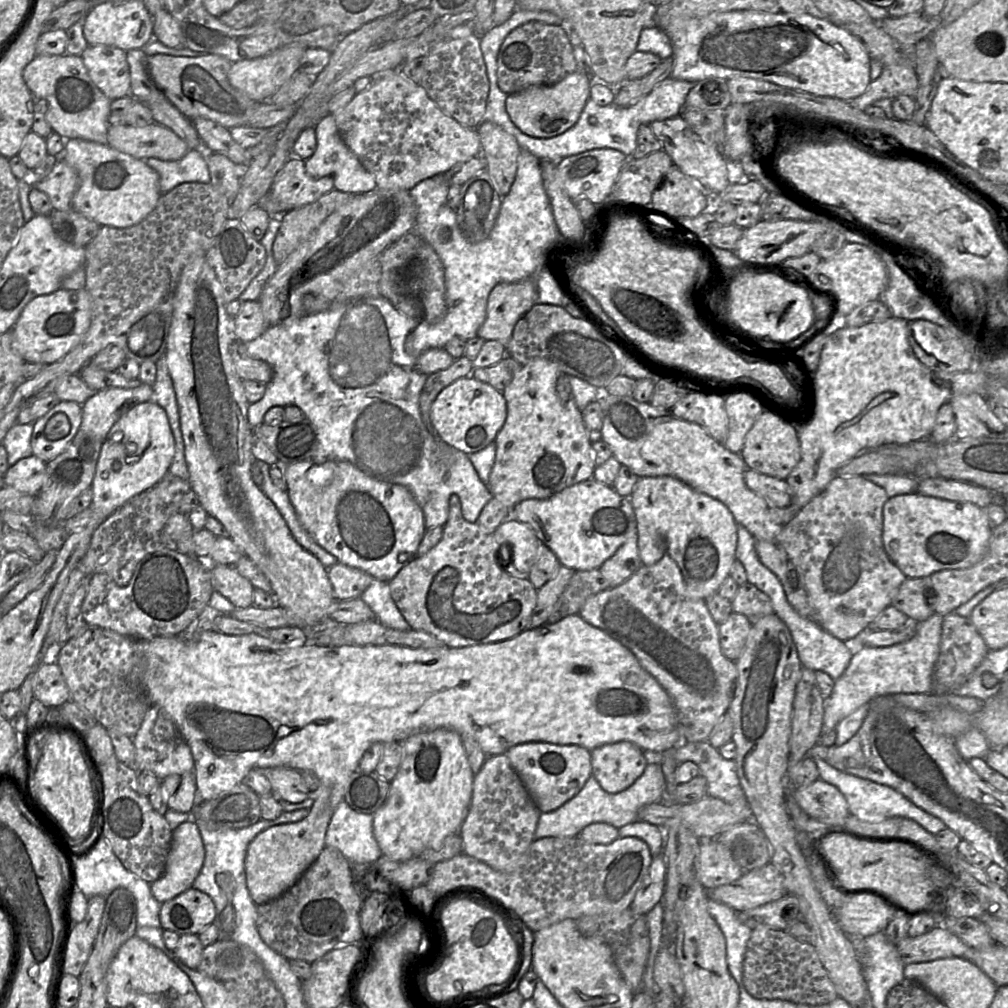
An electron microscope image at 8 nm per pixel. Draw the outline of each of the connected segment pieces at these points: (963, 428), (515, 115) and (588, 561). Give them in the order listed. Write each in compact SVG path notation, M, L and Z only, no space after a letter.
M976 393L961 394L949 402L956 420L954 439L999 435L1007 428L991 411L987 399Z
M577 69L556 84L530 86L509 94L505 102L506 111L512 122L526 135L552 138L576 124L590 99L590 88L591 80L584 72Z
M594 478L569 486L546 499L525 499L510 510L510 515L530 527L537 538L553 552L559 563L575 572L598 569L632 533L637 532L631 502L620 496L612 486Z

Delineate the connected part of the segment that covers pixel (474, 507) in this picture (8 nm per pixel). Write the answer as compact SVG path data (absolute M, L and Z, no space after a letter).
M452 448L452 453L459 457L461 468L464 468L464 476L461 477L460 470L446 472L444 477L448 476L450 490L448 501L456 494L460 500L463 518L468 522L476 522L492 494L487 485L480 480L468 456L455 448Z

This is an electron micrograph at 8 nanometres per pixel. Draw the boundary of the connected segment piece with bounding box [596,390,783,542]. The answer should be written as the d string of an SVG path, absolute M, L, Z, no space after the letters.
M600 390L598 399L603 410L601 440L606 442L621 465L625 465L638 477L672 476L691 488L707 494L724 503L737 523L744 526L756 540L774 542L779 535L782 524L775 512L769 508L762 496L749 489L744 481L746 464L740 453L727 449L723 443L716 441L700 425L675 417L670 410L637 402L633 397L616 396Z

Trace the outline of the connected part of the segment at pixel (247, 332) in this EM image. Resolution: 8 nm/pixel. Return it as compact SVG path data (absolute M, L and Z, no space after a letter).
M244 301L234 317L235 337L242 343L248 343L260 337L270 325L266 321L260 302Z

